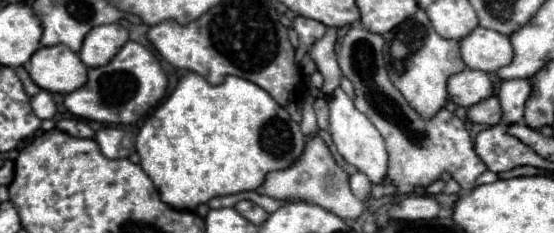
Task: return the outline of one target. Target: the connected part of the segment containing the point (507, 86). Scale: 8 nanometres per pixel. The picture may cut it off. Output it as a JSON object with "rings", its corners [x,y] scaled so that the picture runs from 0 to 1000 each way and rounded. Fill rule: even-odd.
{"rings":[[[913,343],[903,369],[899,429],[906,455],[906,532],[946,532],[946,446],[957,412],[953,343]]]}

